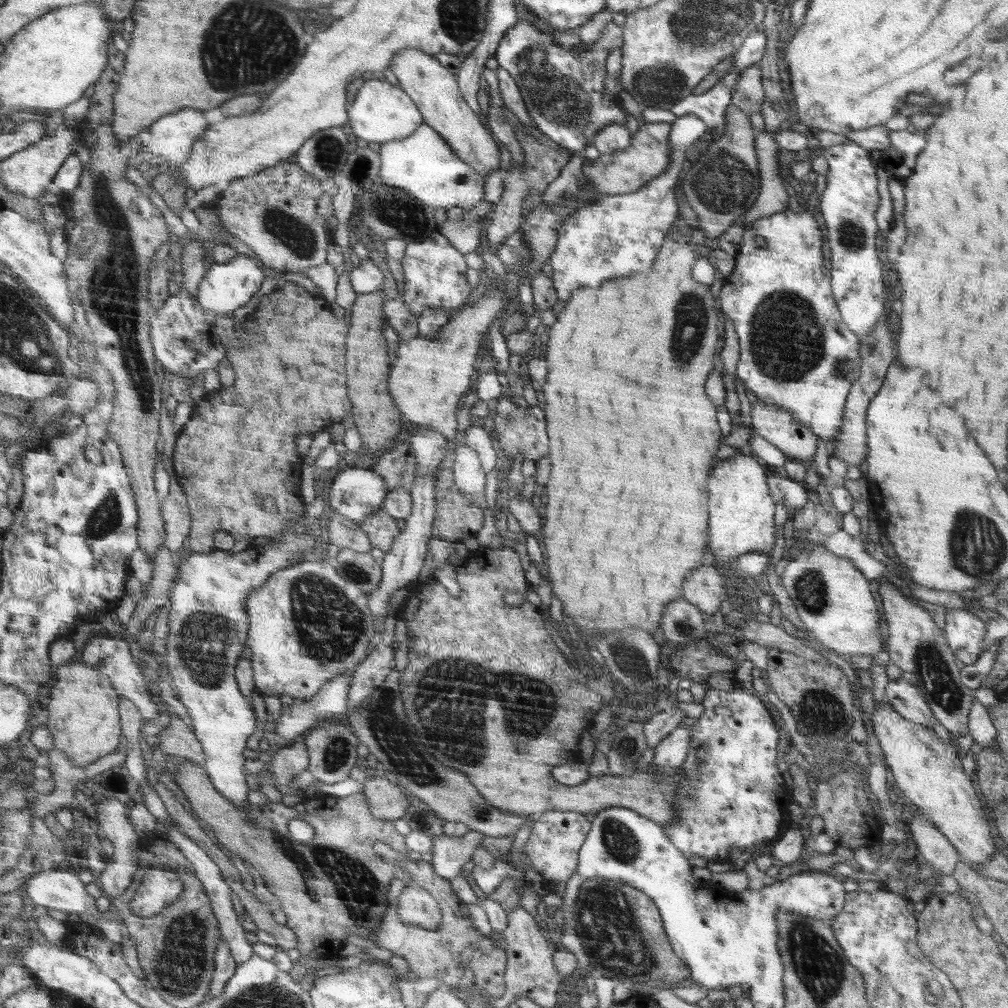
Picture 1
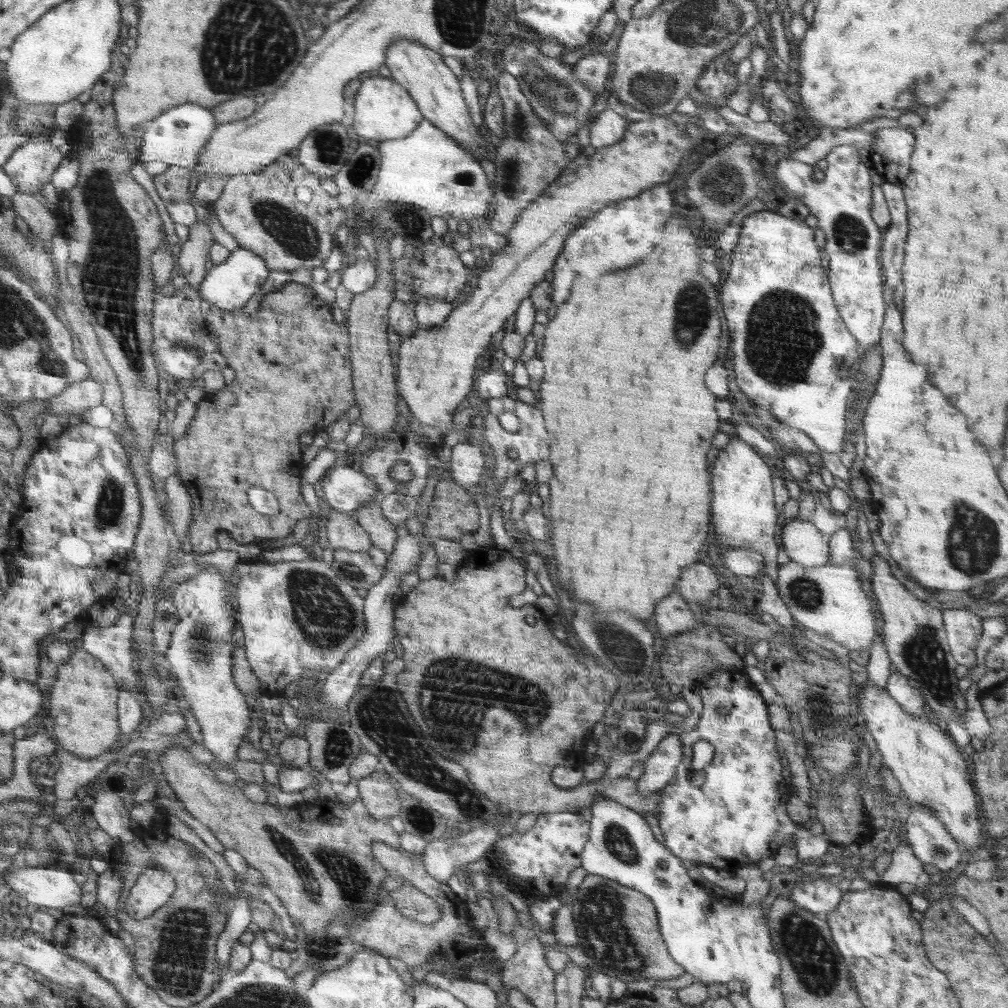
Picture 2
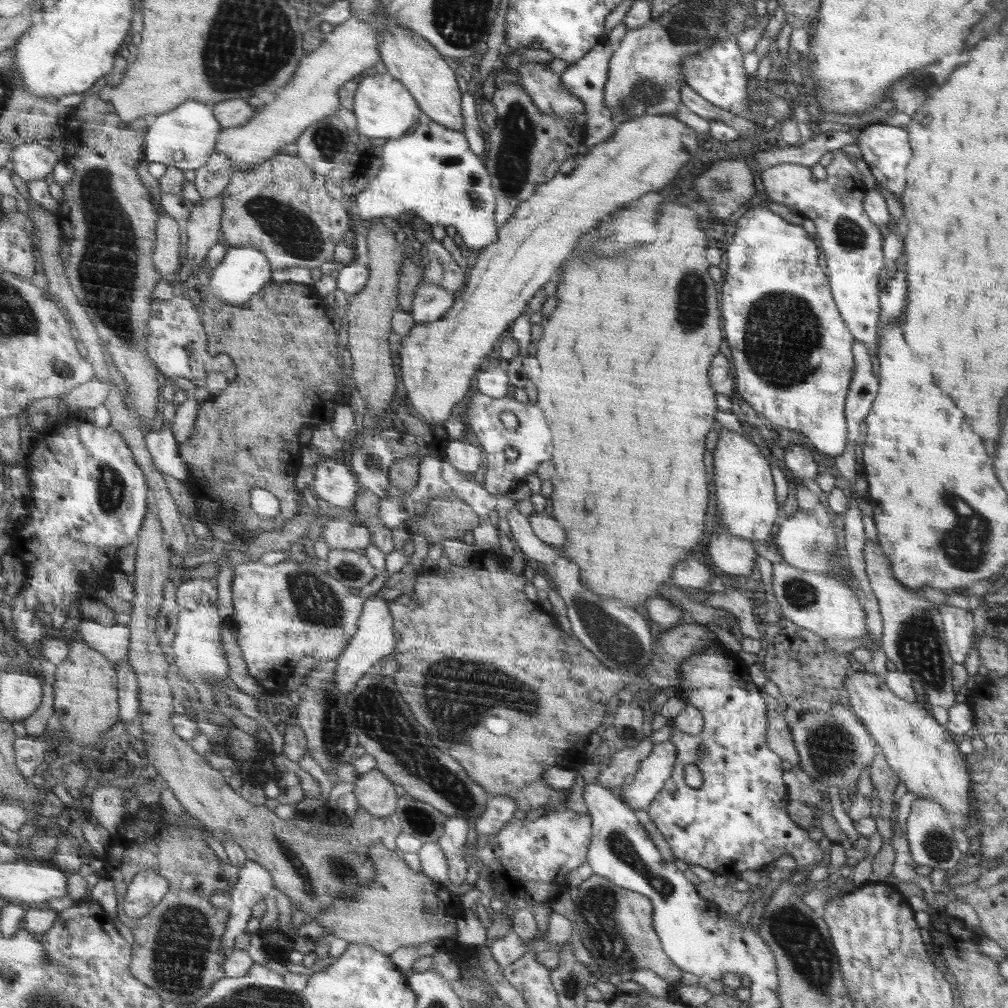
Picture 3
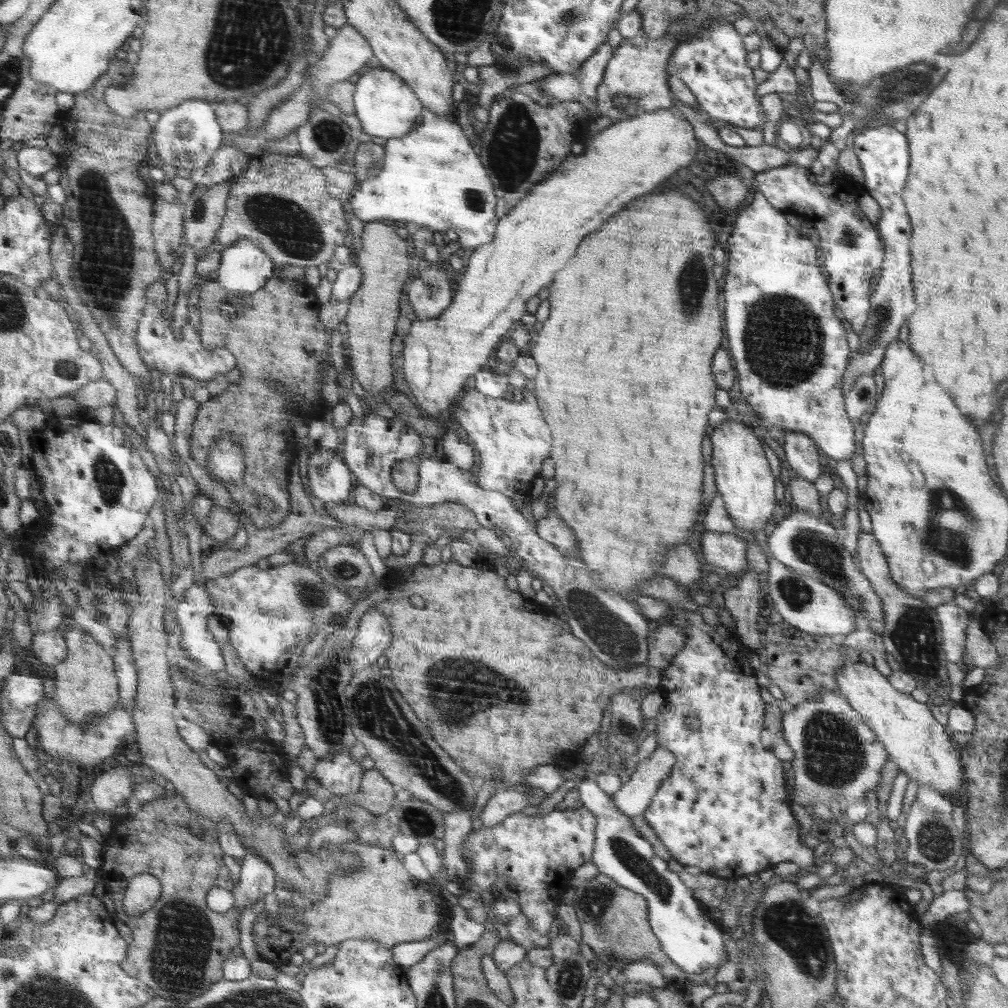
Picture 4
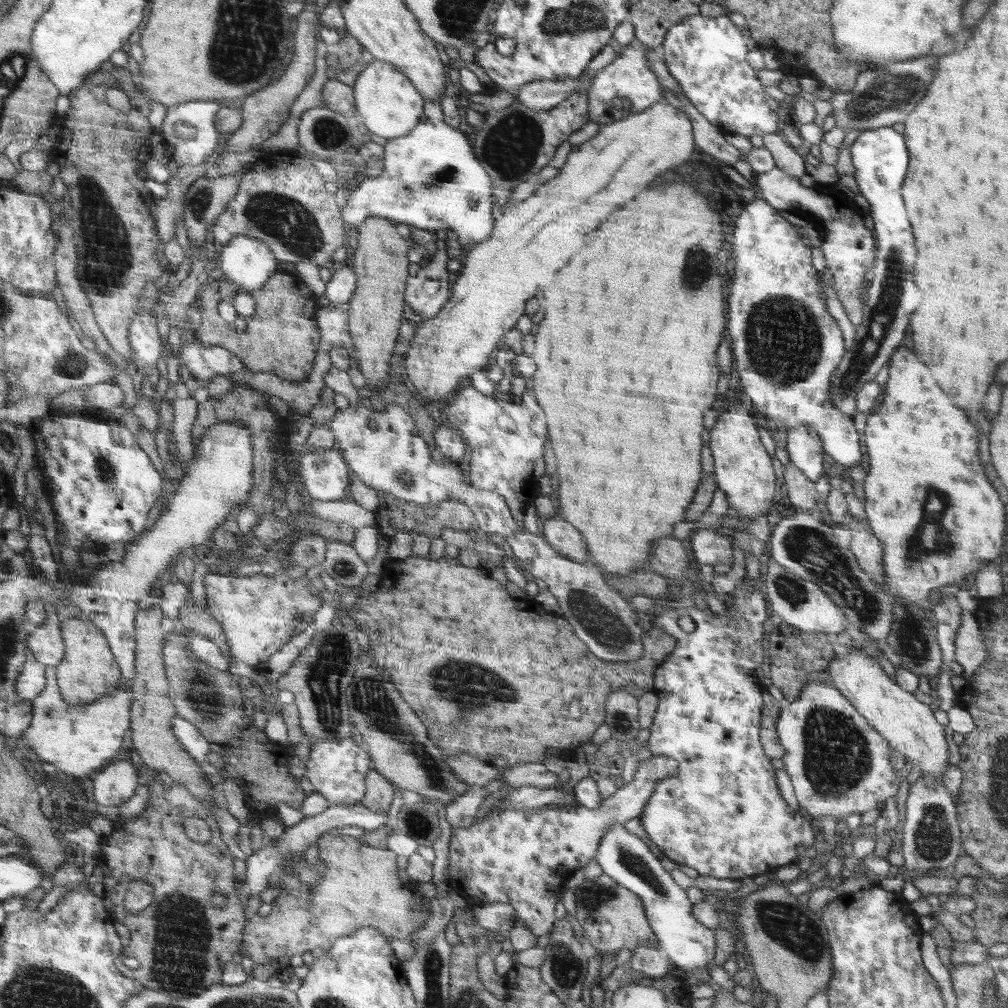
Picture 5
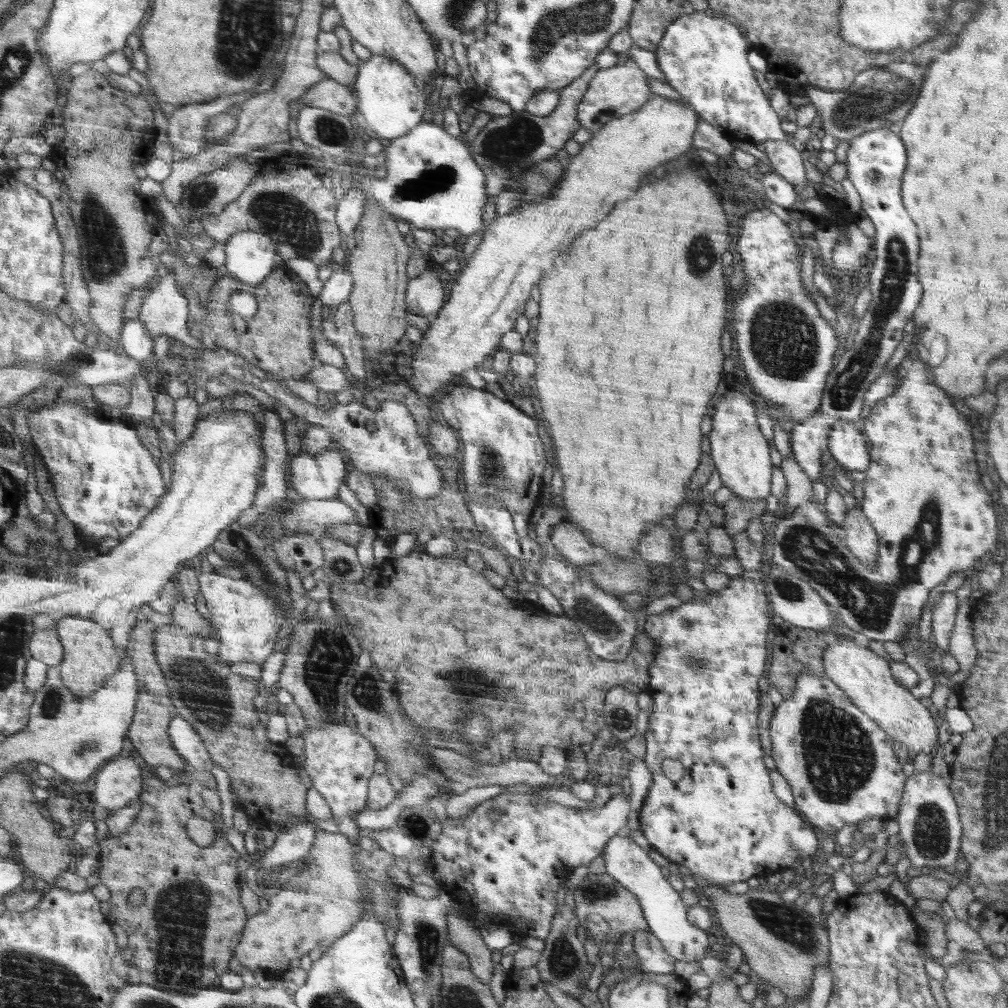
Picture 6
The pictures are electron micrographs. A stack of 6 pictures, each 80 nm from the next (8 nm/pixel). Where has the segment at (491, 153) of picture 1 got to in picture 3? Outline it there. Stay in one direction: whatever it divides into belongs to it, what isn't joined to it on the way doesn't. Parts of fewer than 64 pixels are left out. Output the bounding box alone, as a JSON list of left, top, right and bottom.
[379,24,464,132]

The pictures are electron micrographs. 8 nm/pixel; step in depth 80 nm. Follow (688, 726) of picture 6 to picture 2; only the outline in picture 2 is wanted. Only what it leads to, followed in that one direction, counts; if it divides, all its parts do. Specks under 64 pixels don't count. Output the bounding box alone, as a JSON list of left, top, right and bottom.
[657,668,832,872]

